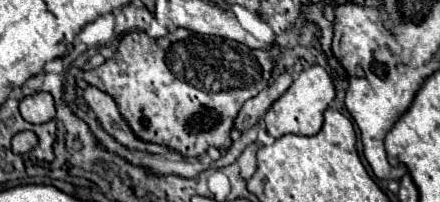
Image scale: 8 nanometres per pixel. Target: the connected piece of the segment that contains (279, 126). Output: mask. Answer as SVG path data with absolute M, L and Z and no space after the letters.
M311 66L303 70L293 84L285 90L285 94L273 102L273 106L267 110L263 122L267 132L273 138L281 138L283 134L303 134L303 136L313 136L321 130L323 126L323 112L327 104L335 98L335 88L331 82L331 76L327 74L325 68L321 66Z

